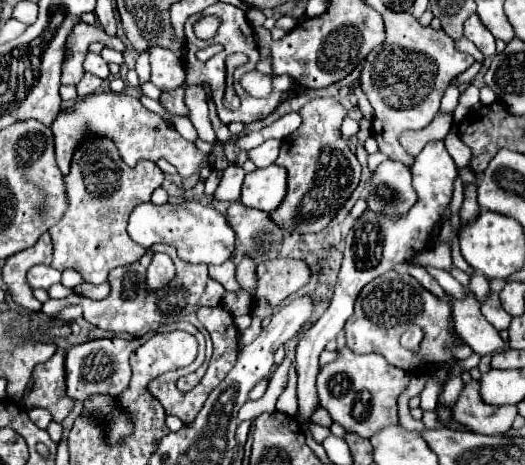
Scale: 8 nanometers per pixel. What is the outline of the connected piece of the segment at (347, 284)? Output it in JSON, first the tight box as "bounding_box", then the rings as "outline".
{"bounding_box":[296,141,458,423],"outline":[[[430,141],[414,157],[412,173],[414,173],[412,185],[418,193],[418,203],[408,211],[408,215],[404,215],[400,219],[386,219],[384,215],[372,215],[370,211],[364,211],[364,215],[356,221],[356,225],[346,235],[342,271],[338,273],[334,297],[332,297],[328,309],[324,311],[324,315],[302,335],[302,339],[296,347],[298,413],[302,415],[302,419],[306,423],[310,423],[310,415],[318,407],[318,399],[316,399],[316,375],[320,373],[318,357],[324,351],[326,343],[330,339],[336,339],[336,335],[344,329],[346,319],[352,315],[358,293],[362,291],[362,287],[366,283],[370,283],[378,275],[386,273],[388,269],[394,269],[396,265],[400,265],[404,261],[410,261],[420,249],[424,249],[430,241],[436,221],[440,221],[442,211],[448,207],[448,203],[452,199],[452,187],[454,187],[458,169],[444,147],[444,141]]]}

